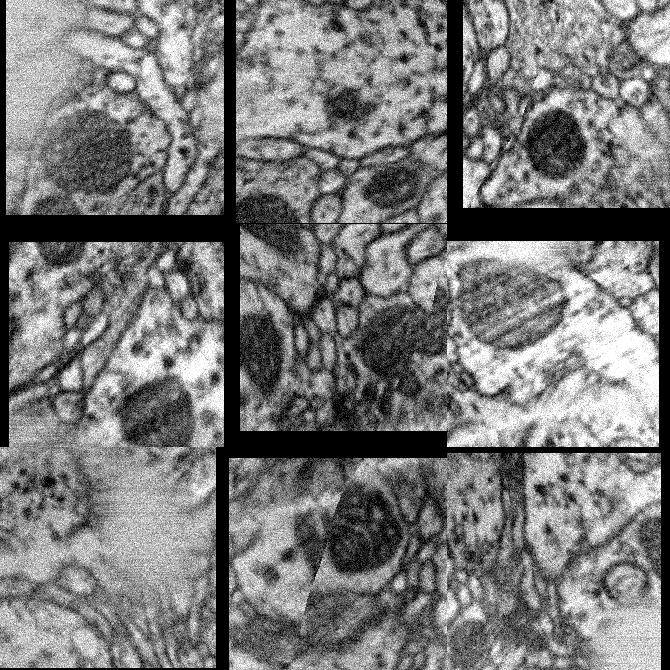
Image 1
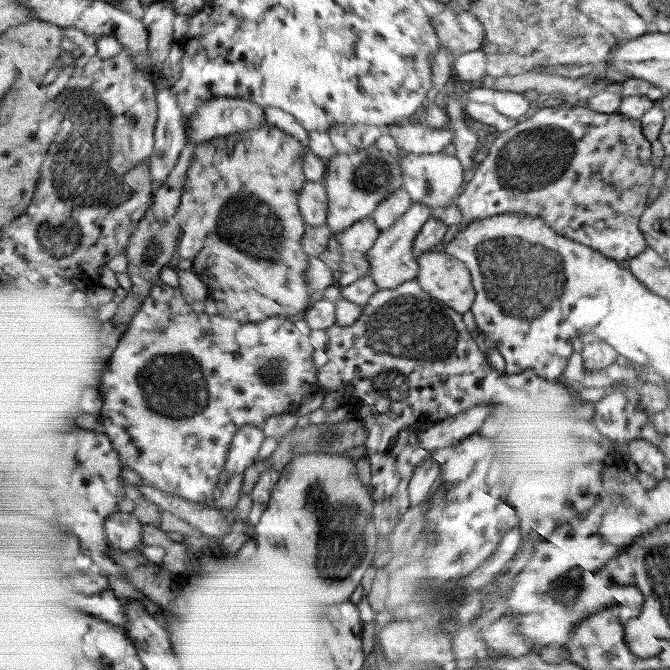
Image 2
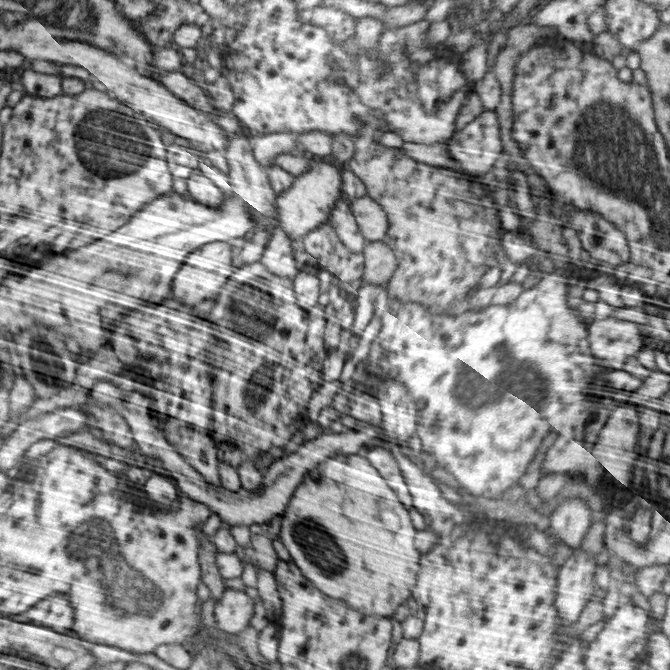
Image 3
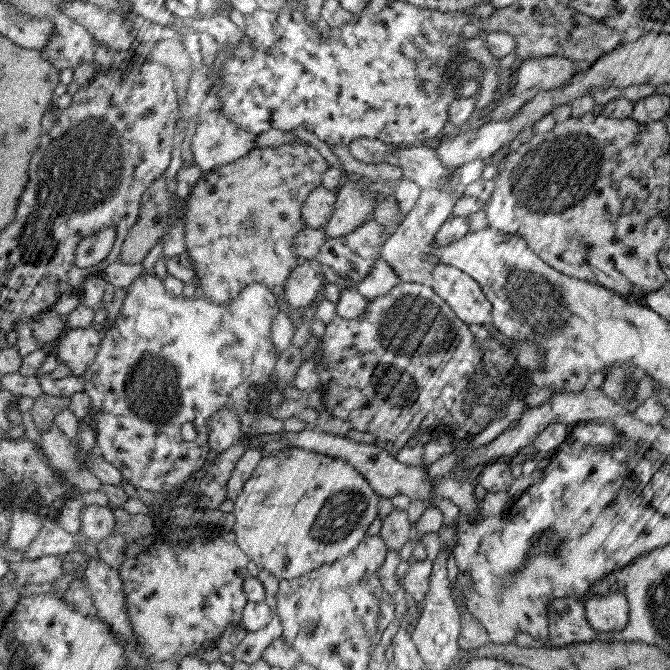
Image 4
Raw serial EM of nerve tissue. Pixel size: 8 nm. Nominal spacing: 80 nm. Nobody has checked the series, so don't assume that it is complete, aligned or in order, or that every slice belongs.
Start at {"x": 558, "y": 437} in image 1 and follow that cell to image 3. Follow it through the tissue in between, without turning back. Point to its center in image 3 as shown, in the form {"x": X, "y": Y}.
{"x": 135, "y": 592}

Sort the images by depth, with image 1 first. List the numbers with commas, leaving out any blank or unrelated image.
1, 2, 4, 3

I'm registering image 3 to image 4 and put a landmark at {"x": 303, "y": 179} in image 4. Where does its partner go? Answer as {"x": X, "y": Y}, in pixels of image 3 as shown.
{"x": 379, "y": 190}

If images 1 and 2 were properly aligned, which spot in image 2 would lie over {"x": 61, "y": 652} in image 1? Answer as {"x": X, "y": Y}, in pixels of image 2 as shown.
{"x": 85, "y": 656}

